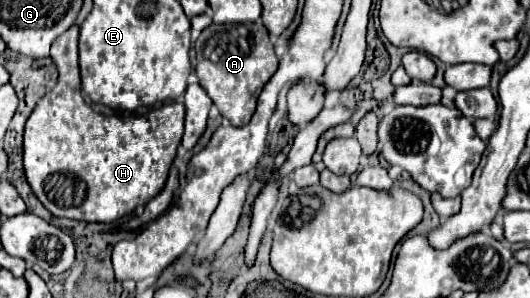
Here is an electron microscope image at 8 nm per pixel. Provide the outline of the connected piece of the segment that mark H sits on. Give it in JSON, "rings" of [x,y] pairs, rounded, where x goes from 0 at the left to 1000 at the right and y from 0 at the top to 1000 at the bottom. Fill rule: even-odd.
{"rings":[[[138,84],[134,97],[126,97],[126,111],[111,117],[108,138],[96,151],[96,198],[108,218],[111,272],[81,332],[74,332],[58,393],[51,399],[47,466],[43,466],[47,594],[66,661],[81,681],[81,695],[96,721],[164,742],[164,748],[209,748],[243,721],[258,688],[281,681],[308,634],[319,587],[319,560],[342,480],[349,352],[338,339],[326,339],[274,386],[202,393],[202,386],[179,379],[157,339],[157,319],[153,319],[145,131],[149,131],[149,91]],[[142,614],[160,614],[157,654],[145,648]]]}

